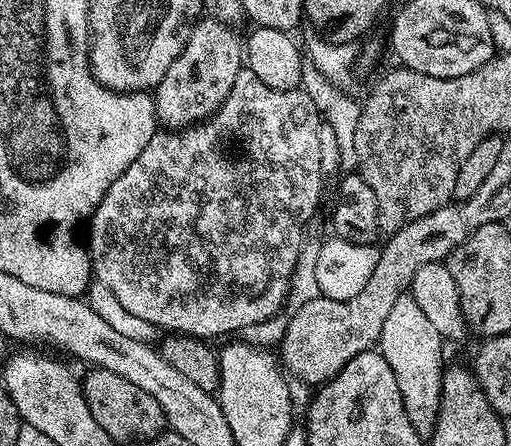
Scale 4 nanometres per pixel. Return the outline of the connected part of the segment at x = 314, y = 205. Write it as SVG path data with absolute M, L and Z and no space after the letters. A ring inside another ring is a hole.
M240 69L233 83L233 91L229 91L225 103L221 103L216 113L211 114L206 121L189 125L185 129L157 131L153 139L149 139L145 151L141 151L141 155L137 155L137 159L133 159L133 163L129 163L124 173L105 191L101 203L89 218L89 252L94 280L109 287L109 291L117 295L117 300L127 311L145 319L145 323L153 323L156 330L183 333L187 337L215 339L211 337L221 337L233 332L236 334L245 327L280 316L282 309L279 308L282 307L283 300L288 300L291 277L303 256L304 229L310 217L317 213L319 196L323 193L325 174L321 167L320 124L321 116L317 107L303 90L297 88L277 91L266 83L261 83L261 79L257 79L251 69Z

